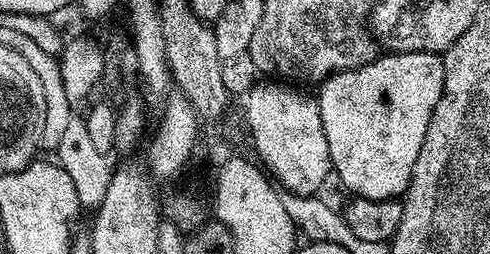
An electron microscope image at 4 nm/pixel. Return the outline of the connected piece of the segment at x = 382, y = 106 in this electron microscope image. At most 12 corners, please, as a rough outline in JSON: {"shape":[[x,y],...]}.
{"shape":[[385,52],[315,101],[350,195],[409,189],[442,55]]}

